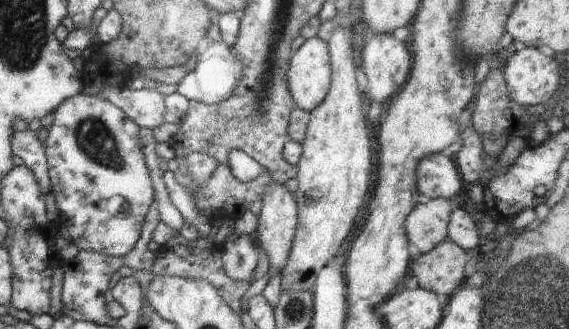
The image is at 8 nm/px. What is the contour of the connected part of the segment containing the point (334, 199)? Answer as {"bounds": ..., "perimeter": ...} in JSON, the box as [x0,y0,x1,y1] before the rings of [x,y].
{"bounds":[280,28,372,291],"perimeter":[[[335,28],[327,42],[331,60],[331,83],[326,98],[318,108],[310,113],[302,145],[302,156],[297,164],[298,189],[294,193],[297,202],[297,225],[290,249],[289,259],[281,272],[280,282],[282,291],[310,291],[315,283],[317,274],[330,262],[337,260],[344,250],[338,252],[338,248],[344,248],[344,240],[348,238],[354,220],[358,216],[360,206],[366,198],[366,188],[370,188],[370,172],[372,172],[372,148],[370,148],[370,136],[368,129],[370,124],[367,118],[368,104],[364,93],[358,89],[356,81],[356,69],[352,47],[352,28]]]}

